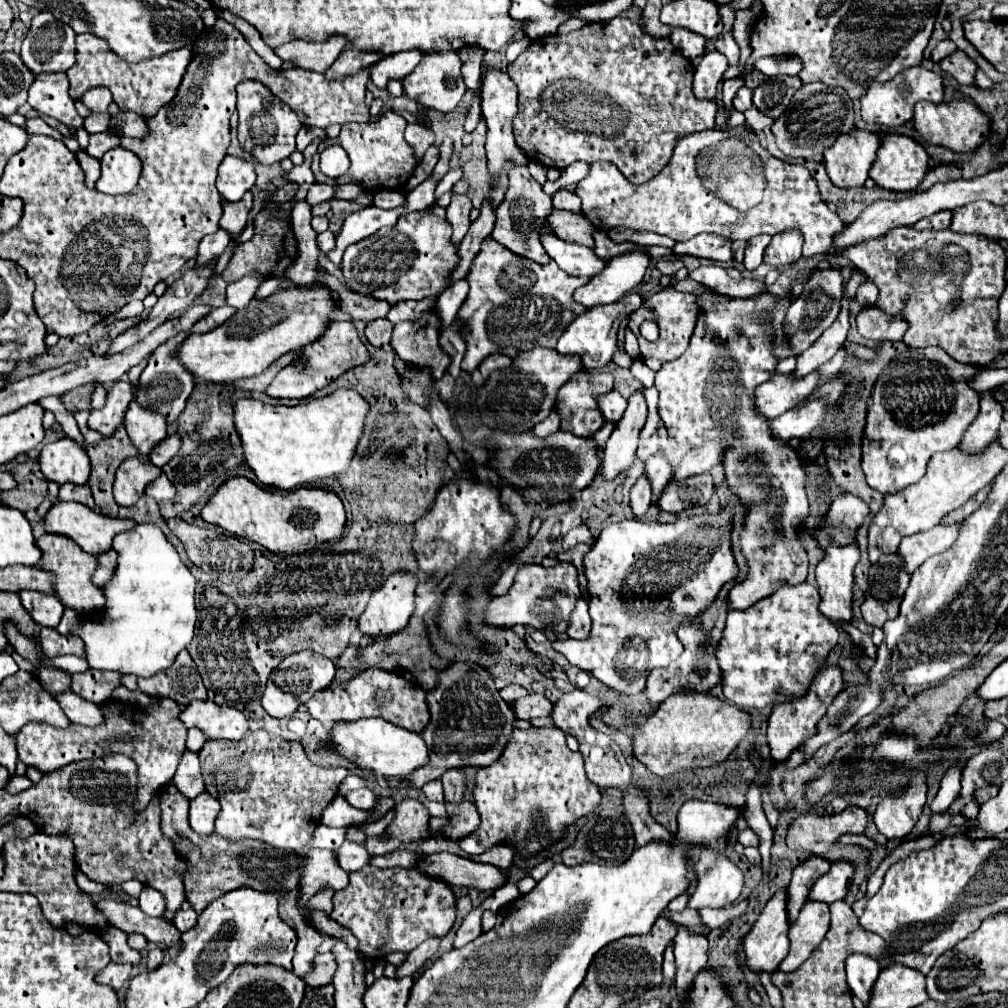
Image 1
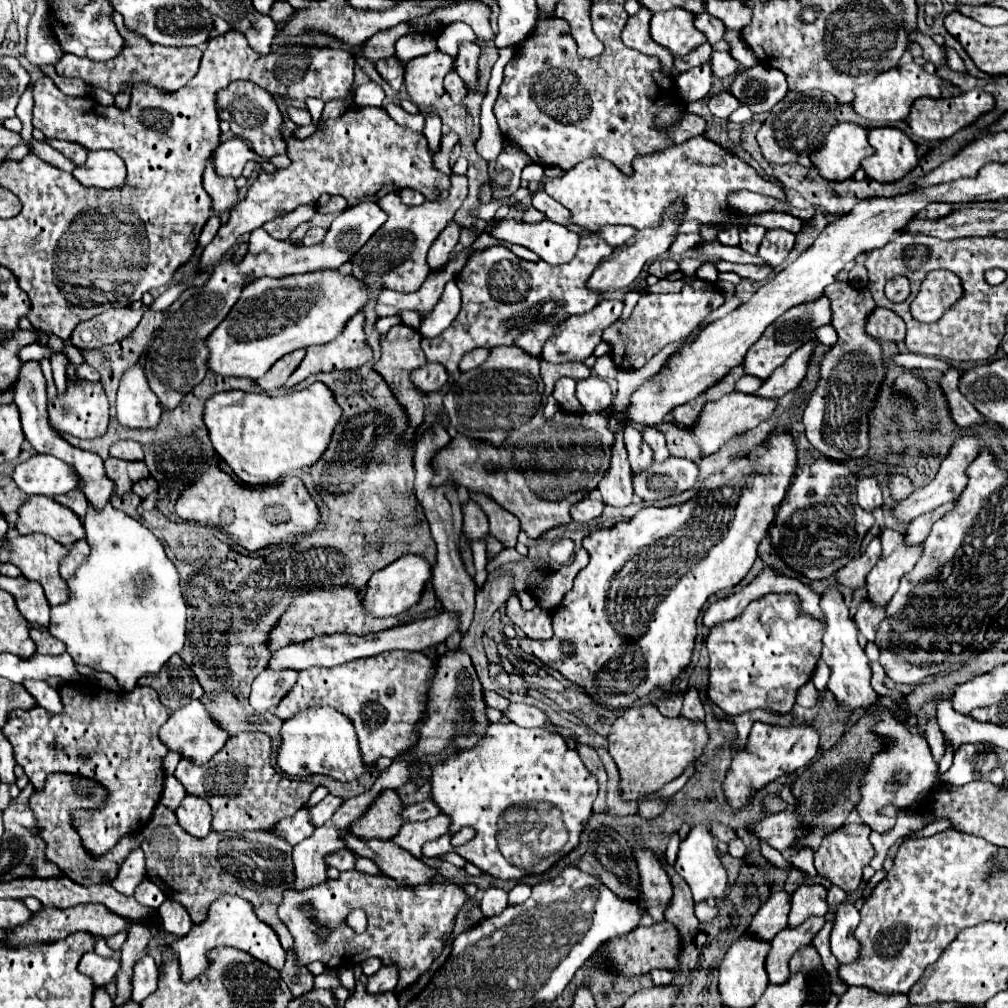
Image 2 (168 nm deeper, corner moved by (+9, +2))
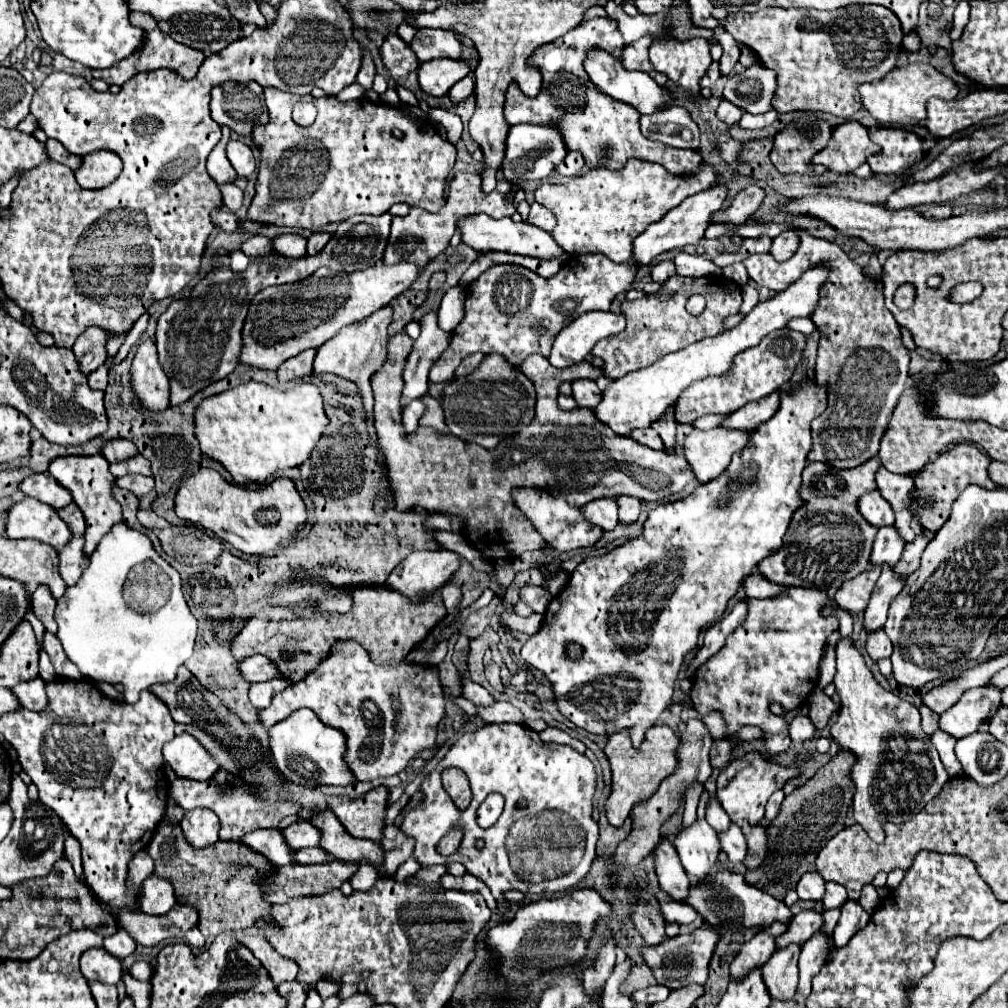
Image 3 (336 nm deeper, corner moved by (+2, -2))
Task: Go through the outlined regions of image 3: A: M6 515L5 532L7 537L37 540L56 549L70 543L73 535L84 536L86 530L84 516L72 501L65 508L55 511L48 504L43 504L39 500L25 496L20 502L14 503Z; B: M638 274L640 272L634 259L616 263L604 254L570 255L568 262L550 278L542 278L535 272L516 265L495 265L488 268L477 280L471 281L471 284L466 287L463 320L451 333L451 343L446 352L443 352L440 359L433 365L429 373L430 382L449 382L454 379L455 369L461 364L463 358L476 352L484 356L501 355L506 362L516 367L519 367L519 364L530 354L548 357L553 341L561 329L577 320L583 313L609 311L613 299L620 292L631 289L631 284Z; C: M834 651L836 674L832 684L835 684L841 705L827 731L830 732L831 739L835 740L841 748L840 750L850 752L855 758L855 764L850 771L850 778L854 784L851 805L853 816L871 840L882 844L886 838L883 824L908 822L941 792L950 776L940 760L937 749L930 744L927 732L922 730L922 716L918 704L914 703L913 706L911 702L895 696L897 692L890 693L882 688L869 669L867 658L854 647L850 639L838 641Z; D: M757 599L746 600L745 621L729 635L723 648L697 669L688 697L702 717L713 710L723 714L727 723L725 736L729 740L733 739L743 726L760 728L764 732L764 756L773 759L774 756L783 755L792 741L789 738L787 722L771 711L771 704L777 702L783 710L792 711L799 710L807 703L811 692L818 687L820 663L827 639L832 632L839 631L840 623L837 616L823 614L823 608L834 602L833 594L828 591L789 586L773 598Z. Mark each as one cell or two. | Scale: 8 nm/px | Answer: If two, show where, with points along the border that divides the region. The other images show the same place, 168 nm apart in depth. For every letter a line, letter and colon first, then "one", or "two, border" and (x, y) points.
A: two, border (57, 511), (56, 514), (74, 534)
B: one
C: one
D: one

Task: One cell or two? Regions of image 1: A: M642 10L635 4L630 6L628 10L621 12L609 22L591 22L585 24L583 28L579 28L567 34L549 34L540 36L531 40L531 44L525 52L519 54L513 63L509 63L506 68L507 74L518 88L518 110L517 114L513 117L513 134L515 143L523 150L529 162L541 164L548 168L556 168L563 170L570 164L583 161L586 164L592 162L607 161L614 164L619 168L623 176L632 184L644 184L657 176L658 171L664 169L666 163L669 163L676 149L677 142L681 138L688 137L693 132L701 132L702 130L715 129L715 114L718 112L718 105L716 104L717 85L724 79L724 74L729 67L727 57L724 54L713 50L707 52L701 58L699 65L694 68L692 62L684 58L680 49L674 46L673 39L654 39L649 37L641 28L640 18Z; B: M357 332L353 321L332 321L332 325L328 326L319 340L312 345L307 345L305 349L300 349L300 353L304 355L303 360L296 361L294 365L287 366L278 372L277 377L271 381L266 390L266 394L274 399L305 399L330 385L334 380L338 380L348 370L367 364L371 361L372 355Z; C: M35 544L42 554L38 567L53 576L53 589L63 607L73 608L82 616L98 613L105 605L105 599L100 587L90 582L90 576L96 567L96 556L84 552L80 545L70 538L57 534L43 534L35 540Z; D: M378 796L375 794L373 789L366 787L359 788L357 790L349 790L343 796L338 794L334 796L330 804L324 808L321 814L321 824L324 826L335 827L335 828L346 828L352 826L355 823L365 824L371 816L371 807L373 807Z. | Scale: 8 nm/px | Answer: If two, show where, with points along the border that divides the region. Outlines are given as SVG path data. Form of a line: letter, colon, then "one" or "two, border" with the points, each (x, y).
A: two, border (694, 68), (691, 85), (693, 95), (702, 100), (714, 100)
B: one
C: one
D: two, border (343, 796), (354, 808), (369, 810)

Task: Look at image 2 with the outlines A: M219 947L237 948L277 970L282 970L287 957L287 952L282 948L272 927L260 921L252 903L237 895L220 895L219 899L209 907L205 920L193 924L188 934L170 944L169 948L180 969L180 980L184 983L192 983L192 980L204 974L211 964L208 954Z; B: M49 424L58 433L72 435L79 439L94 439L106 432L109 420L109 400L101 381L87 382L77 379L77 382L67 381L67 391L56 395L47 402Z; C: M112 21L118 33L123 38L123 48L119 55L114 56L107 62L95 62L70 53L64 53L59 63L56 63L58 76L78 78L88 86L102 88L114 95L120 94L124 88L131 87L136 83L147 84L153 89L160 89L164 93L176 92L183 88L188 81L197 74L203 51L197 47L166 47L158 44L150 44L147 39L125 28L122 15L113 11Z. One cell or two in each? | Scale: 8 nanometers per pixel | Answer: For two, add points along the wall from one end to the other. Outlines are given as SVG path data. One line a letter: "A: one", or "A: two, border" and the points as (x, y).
A: one
B: one
C: one

